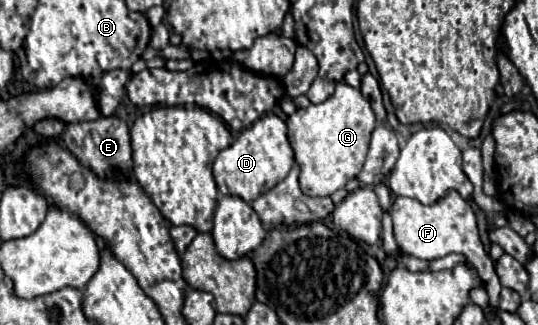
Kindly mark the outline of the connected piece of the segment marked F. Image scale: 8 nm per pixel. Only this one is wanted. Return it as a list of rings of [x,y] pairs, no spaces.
[[[447,191],[445,197],[437,199],[433,205],[423,205],[417,199],[411,197],[395,197],[391,209],[391,219],[393,219],[393,235],[399,243],[399,247],[417,259],[439,259],[449,253],[461,253],[469,259],[469,263],[477,269],[481,281],[485,283],[487,295],[489,295],[489,305],[497,309],[499,305],[499,293],[501,293],[501,283],[495,275],[493,261],[485,253],[479,231],[477,231],[477,219],[469,203],[457,193],[457,191]]]

